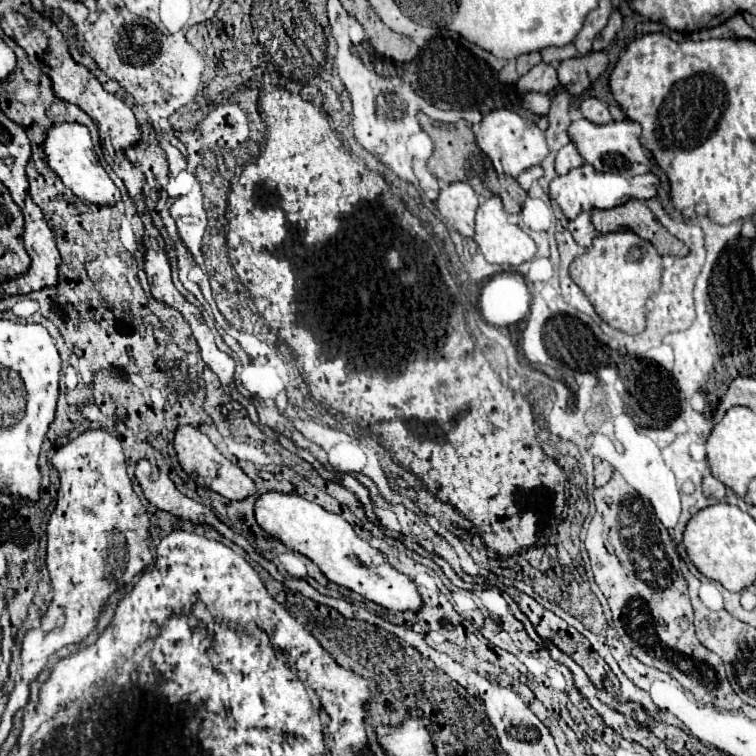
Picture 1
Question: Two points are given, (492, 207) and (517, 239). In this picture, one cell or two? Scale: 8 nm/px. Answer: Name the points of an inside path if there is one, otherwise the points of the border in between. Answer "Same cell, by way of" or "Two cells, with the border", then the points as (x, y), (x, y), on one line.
Same cell, by way of (498, 226)

